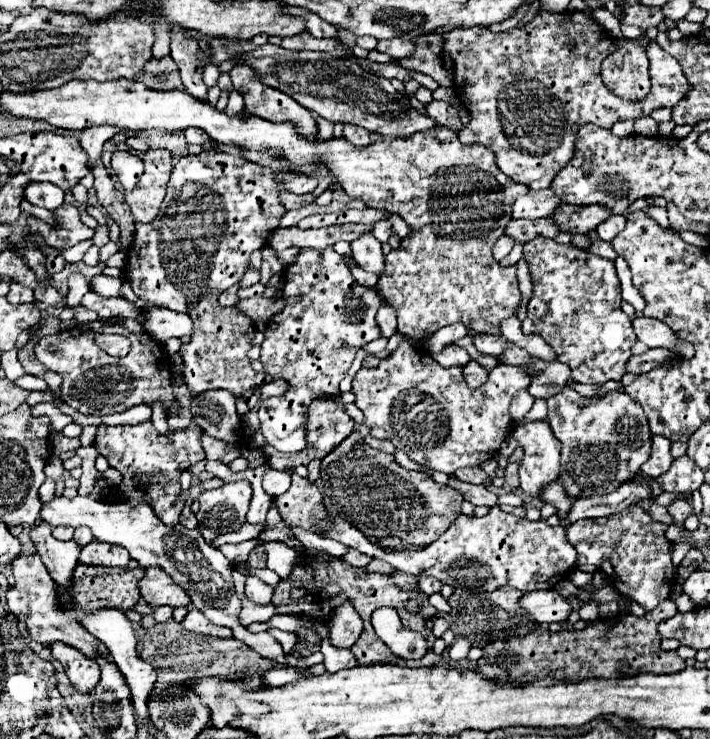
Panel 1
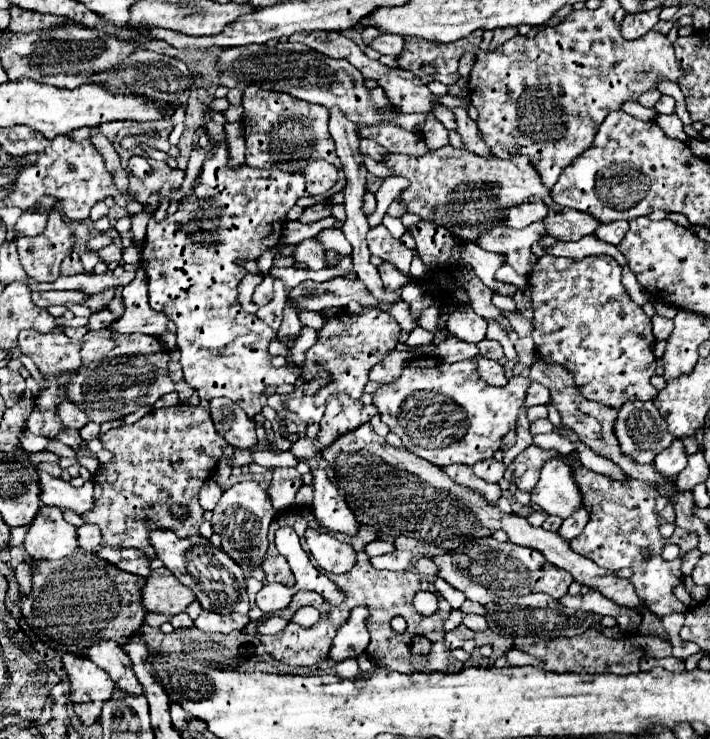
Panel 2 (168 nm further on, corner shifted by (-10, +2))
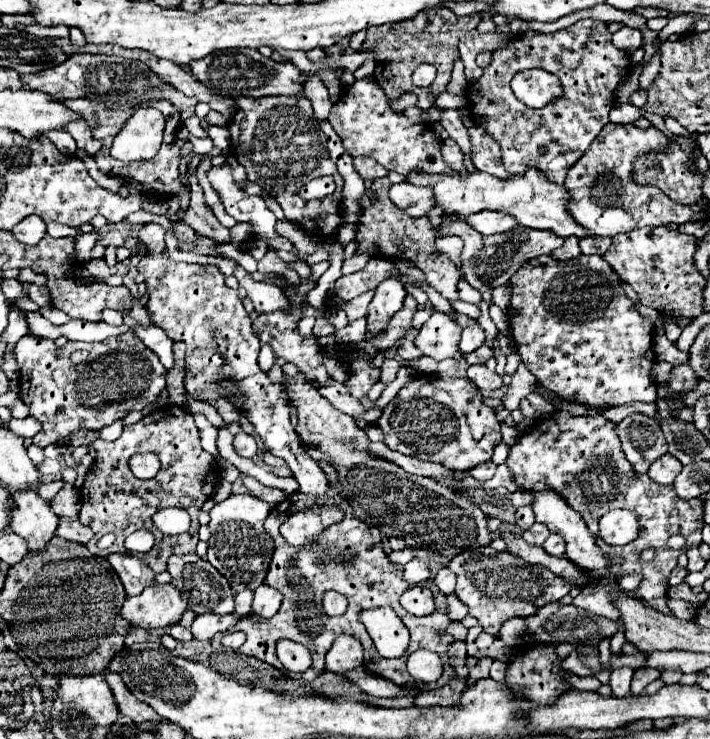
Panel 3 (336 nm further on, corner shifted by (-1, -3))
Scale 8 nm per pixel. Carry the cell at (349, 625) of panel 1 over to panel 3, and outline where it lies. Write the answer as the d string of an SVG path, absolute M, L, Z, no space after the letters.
M341 635L327 653L327 671L345 673L363 663L363 647L355 637Z

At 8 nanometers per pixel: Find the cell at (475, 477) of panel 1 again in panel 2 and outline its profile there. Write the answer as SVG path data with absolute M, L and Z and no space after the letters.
M494 458L490 460L482 460L482 462L476 462L474 466L474 474L486 482L500 482L502 480L502 474L506 470L504 462L498 462Z

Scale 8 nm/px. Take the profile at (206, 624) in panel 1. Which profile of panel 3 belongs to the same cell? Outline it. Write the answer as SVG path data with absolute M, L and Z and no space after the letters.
M203 613L203 615L197 615L193 625L191 625L191 631L195 635L195 639L199 641L209 641L213 639L215 633L219 631L227 631L231 625L235 625L239 621L239 617L235 613L231 615L215 615L215 613Z

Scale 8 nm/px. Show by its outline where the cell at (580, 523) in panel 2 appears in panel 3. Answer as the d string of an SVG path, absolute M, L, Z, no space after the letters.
M549 535L547 541L543 543L543 549L549 555L553 555L553 557L563 557L563 553L565 553L565 541L561 541L561 537L557 537L557 535Z

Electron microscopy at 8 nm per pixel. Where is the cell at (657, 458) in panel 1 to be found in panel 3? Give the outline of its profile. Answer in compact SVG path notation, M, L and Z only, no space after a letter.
M663 455L659 457L647 471L647 475L659 483L659 485L671 485L675 481L675 477L681 473L681 463L677 459L673 459L673 455Z

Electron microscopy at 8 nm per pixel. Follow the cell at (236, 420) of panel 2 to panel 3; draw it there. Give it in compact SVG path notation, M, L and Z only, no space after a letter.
M237 433L235 437L235 451L241 455L241 457L247 457L247 459L253 459L255 453L257 453L257 443L251 435L247 433Z

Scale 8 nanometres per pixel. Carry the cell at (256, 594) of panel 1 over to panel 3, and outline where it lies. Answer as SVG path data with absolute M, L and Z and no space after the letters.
M261 585L255 591L255 599L253 599L253 613L261 615L261 617L273 617L279 607L281 607L281 593L269 585Z

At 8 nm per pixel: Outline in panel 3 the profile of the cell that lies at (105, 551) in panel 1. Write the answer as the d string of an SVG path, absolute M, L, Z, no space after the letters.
M109 555L107 561L117 571L127 595L139 595L145 587L155 585L155 573L135 555Z

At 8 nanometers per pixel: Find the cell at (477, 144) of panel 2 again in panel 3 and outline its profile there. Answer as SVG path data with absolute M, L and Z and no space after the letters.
M475 125L469 129L471 143L473 143L473 165L489 175L495 175L499 179L509 179L511 173L505 171L501 161L501 147L489 133L485 133L483 127Z

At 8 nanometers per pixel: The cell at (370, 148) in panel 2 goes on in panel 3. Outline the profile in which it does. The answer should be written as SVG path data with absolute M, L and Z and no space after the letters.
M355 157L355 169L363 179L369 179L369 181L389 175L389 171L383 165L379 165L377 161L367 159L367 157Z

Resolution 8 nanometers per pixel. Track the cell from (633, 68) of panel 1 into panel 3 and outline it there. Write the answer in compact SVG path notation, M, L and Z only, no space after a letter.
M623 27L621 31L617 31L613 35L613 43L617 45L617 49L633 53L643 45L643 37L641 37L641 31L631 29L631 27Z

